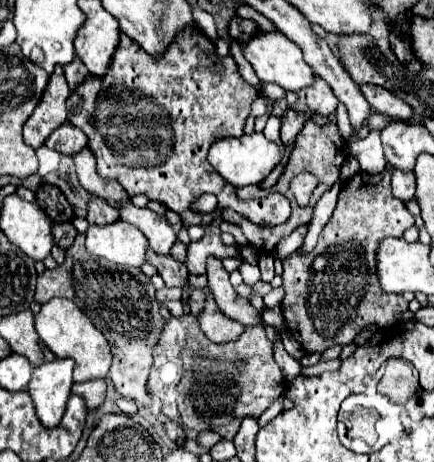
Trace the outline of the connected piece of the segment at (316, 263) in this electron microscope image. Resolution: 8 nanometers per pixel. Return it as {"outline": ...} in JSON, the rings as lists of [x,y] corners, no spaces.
{"outline":[[[387,170],[373,176],[359,172],[347,182],[317,246],[307,256],[295,252],[283,260],[285,298],[281,308],[287,330],[305,352],[325,352],[335,344],[347,346],[371,324],[391,326],[397,322],[397,314],[407,310],[407,300],[401,294],[385,294],[377,286],[373,254],[381,238],[403,236],[411,226],[413,216],[391,194]]]}

